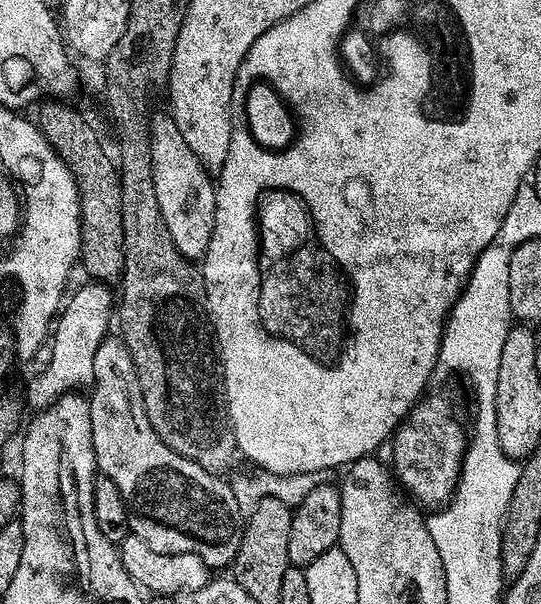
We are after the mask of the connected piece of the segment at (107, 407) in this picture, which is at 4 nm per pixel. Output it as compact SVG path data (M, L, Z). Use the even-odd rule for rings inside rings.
M107 335L100 343L100 347L96 350L93 360L92 375L94 381L92 388L88 393L90 403L90 418L92 419L92 447L94 448L94 464L97 472L103 477L112 479L112 483L116 483L116 487L120 491L120 495L126 501L127 510L137 519L131 520L130 533L139 536L144 544L147 544L153 551L158 553L195 553L203 560L203 563L210 571L233 566L234 557L238 554L238 548L242 542L242 530L244 528L244 514L237 505L236 497L233 495L233 487L229 480L223 479L219 474L204 471L204 467L200 467L200 463L192 463L192 459L188 459L184 455L180 455L176 451L172 451L172 447L168 447L160 439L160 435L156 435L156 431L152 431L152 423L148 423L148 415L144 411L144 399L140 395L140 379L136 375L136 363L132 363L132 355L128 351L126 344L122 342L121 336Z

